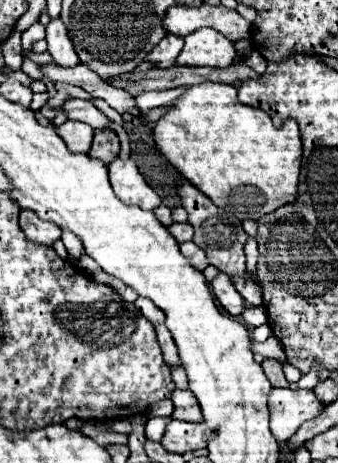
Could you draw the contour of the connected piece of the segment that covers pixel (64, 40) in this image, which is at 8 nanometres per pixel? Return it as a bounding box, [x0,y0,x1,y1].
[45,19,79,67]

